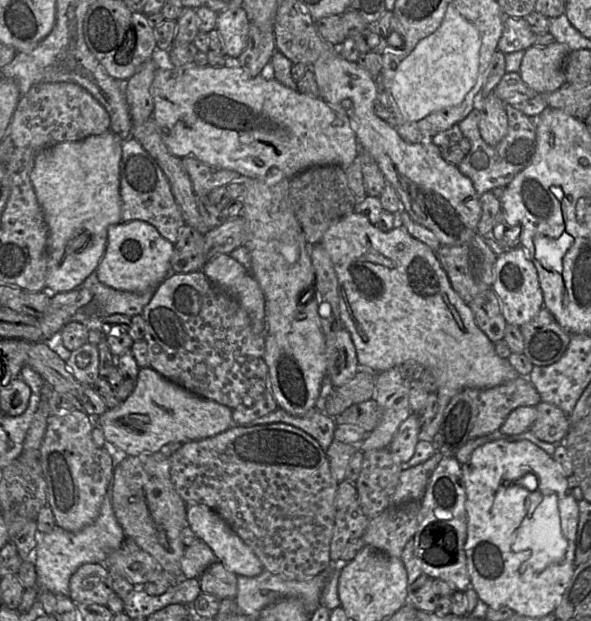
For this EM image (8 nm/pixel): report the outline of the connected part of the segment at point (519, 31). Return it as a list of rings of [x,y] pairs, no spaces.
[[[505,16],[497,49],[503,54],[525,51],[533,46],[535,38],[536,35],[532,33],[524,18]]]

